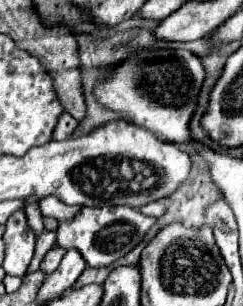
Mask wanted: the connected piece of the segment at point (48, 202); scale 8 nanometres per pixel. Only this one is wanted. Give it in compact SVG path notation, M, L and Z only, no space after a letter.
M44 196L44 198L40 198L38 208L40 208L42 216L52 216L56 220L70 220L70 216L74 216L74 212L78 212L80 206L70 208L68 204L62 204L56 196Z

